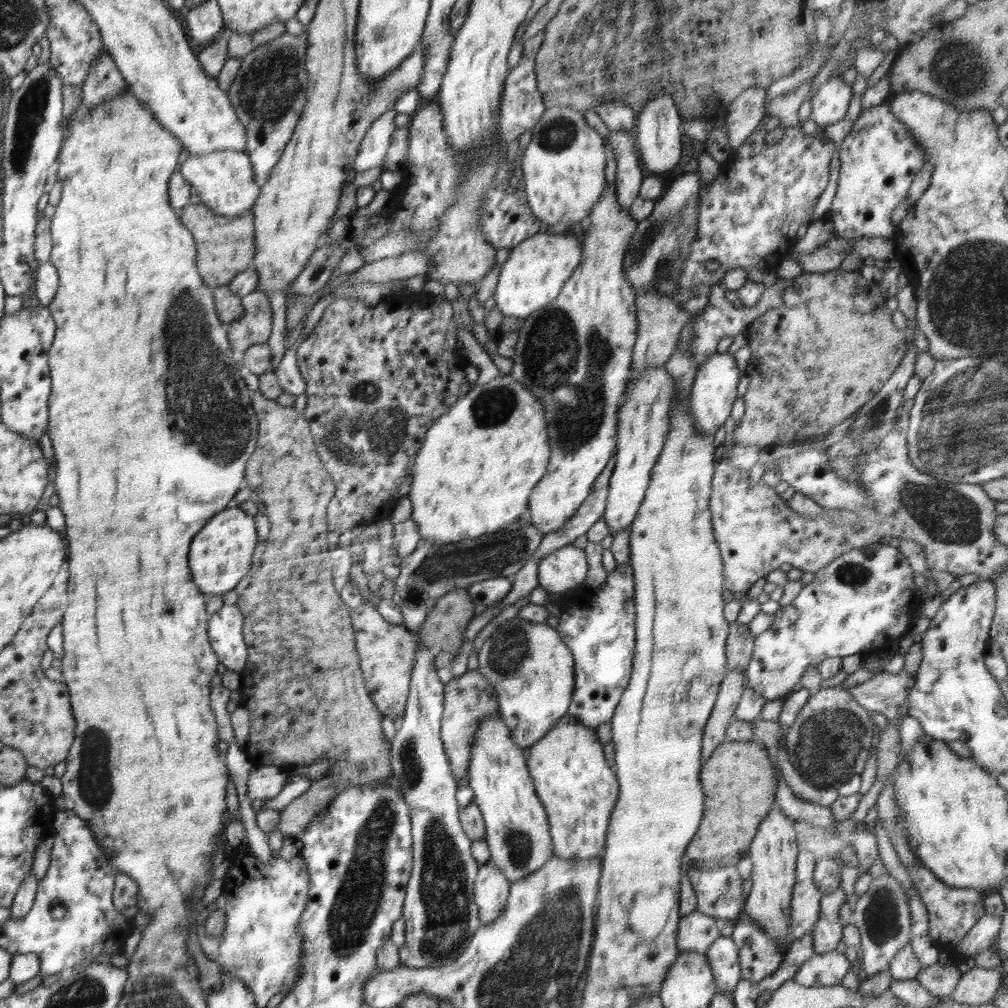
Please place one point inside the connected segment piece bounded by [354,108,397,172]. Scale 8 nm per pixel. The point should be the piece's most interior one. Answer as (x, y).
(372, 150)

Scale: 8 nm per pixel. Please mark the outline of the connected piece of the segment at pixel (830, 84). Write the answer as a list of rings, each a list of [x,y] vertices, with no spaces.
[[[834,75],[824,82],[811,99],[810,119],[818,125],[818,131],[844,119],[852,97],[852,87],[842,76]]]

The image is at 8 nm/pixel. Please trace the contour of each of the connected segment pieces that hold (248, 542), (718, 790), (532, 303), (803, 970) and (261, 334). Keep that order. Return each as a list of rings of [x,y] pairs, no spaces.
[[[231,505],[215,514],[198,532],[190,544],[190,572],[193,583],[204,596],[219,596],[234,590],[236,584],[250,570],[252,554],[258,544],[255,517],[246,514],[243,509]]]
[[[754,741],[724,742],[717,746],[700,769],[700,784],[702,784],[702,792],[704,792],[704,810],[708,810],[708,812],[704,812],[702,824],[700,824],[696,836],[692,837],[690,844],[686,847],[684,858],[692,858],[696,862],[714,862],[716,852],[718,852],[718,858],[730,858],[738,863],[742,854],[749,850],[752,838],[758,830],[758,824],[764,820],[764,816],[770,810],[774,792],[776,792],[776,784],[778,784],[774,776],[776,776],[776,768],[772,766],[770,750],[766,746]]]
[[[577,230],[556,233],[541,231],[511,248],[508,260],[501,264],[493,292],[496,307],[507,316],[526,318],[554,300],[582,259],[581,237]]]
[[[836,951],[812,955],[802,964],[793,980],[804,987],[826,987],[841,984],[846,973],[851,971],[847,956]]]
[[[256,290],[241,297],[241,304],[243,314],[240,315],[240,318],[227,325],[229,345],[237,358],[244,354],[250,346],[266,343],[273,326],[273,310],[269,298],[264,292]]]

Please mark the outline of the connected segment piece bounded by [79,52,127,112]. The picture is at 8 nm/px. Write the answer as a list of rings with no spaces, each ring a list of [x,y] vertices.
[[[101,52],[99,60],[95,61],[87,82],[79,88],[83,98],[79,106],[82,112],[89,112],[92,107],[100,106],[104,101],[116,99],[116,95],[124,93],[124,87],[127,86],[118,65],[107,52]]]

